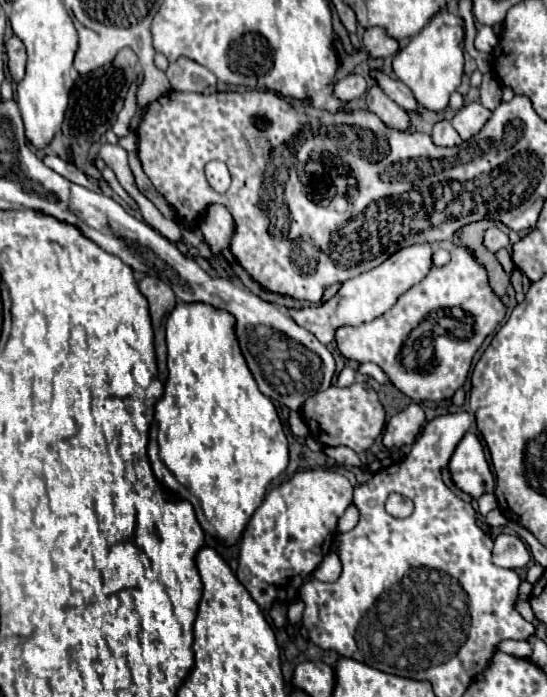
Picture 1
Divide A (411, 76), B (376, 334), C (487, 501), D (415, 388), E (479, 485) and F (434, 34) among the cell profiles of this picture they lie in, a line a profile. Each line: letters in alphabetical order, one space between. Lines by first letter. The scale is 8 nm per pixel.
A F
B D
C
E

